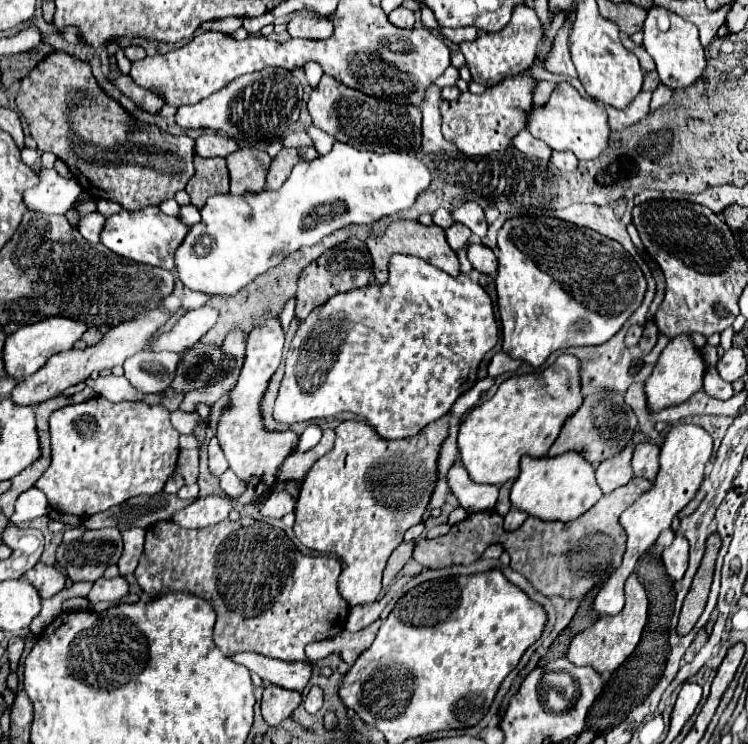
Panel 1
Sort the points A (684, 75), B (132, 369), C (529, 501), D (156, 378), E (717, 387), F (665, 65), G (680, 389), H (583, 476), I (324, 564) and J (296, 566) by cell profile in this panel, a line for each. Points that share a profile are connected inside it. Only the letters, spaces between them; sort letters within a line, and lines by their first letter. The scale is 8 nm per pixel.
A F
B D
C H
E
G
I J

